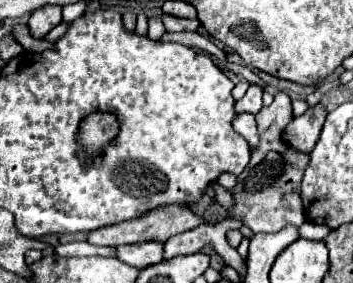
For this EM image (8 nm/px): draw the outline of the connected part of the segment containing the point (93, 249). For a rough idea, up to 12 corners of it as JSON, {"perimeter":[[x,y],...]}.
{"perimeter":[[87,242],[57,244],[63,258],[81,254],[113,254],[113,248],[91,246]]}

